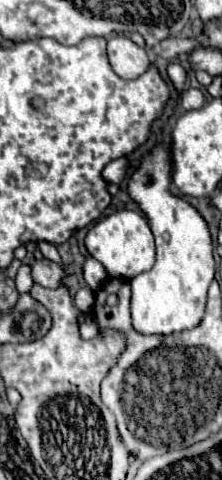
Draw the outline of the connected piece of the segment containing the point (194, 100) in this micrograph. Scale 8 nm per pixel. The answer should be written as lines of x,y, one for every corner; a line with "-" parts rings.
189,88
189,90
185,90
185,94
183,94
181,106
183,106
183,110
193,110
193,108
201,108
203,102
205,102
203,94
201,94
199,90
195,90
195,88

